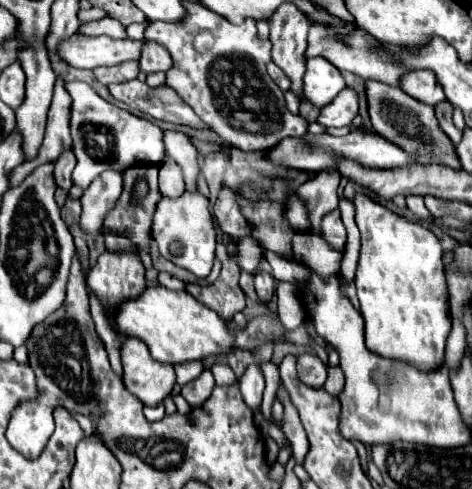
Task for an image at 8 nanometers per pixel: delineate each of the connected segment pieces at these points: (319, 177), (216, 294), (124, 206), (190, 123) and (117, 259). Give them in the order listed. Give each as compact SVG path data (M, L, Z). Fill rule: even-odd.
M320 170L296 190L308 208L314 234L318 234L322 218L338 208L338 182L340 174L336 170Z
M214 218L216 231L216 257L221 261L222 268L220 276L210 286L198 286L198 284L186 284L186 290L202 304L212 308L220 318L230 322L234 314L242 312L246 308L244 292L238 286L240 268L228 258L226 248L222 243L223 231L220 229L216 218Z
M128 168L124 172L124 192L120 196L120 200L116 202L116 206L112 208L112 212L108 212L108 218L104 220L104 226L110 230L110 232L116 232L116 234L124 234L126 238L130 238L132 244L136 246L142 246L142 248L150 248L150 226L152 226L152 216L154 216L154 208L156 204L160 202L162 194L158 190L158 170L156 168ZM144 178L148 182L148 194L142 196L142 198L134 198L132 196L132 190L134 190L134 184Z
M132 80L122 84L110 84L108 90L118 102L128 104L144 116L172 124L182 124L194 130L208 130L208 124L204 124L194 114L194 110L188 104L184 104L184 100L180 100L180 96L166 84L154 90L146 82Z
M118 250L118 252L104 252L98 256L98 262L88 272L88 288L100 298L102 306L116 306L124 300L138 298L146 284L144 284L144 264L136 250Z

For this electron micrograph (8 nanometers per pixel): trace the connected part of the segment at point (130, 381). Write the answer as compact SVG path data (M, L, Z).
M124 338L120 356L124 370L122 382L144 406L158 406L166 396L170 396L176 384L174 368L152 360L144 342Z

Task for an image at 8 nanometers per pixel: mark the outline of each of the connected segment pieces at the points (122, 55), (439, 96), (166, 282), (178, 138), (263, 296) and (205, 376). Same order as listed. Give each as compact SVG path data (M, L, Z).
M74 32L68 40L60 42L56 54L72 68L114 66L126 60L138 60L142 42L114 40L110 36L84 36Z
M430 70L408 72L402 78L400 88L406 94L410 94L412 98L416 98L416 100L420 100L424 104L430 104L430 106L436 106L436 104L440 104L440 102L446 100L444 90L442 90L440 82L436 80L436 74L430 72Z
M160 272L160 274L158 274L158 280L160 280L160 284L166 286L166 288L172 288L172 290L184 290L184 282L178 280L178 278L174 278L174 276L168 274L168 272Z
M164 132L164 144L166 144L166 152L172 160L176 160L182 166L184 172L184 180L186 180L186 190L188 192L198 192L198 150L194 148L194 144L190 142L190 138L186 138L180 132Z
M256 272L254 284L256 284L256 294L262 302L268 302L274 296L274 278L268 272Z
M204 370L196 380L182 386L182 396L192 408L198 408L198 406L204 406L204 402L212 394L212 390L214 390L212 372Z

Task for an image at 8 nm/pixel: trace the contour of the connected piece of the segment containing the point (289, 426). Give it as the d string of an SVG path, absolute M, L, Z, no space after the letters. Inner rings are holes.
M282 386L278 388L276 398L280 398L282 404L284 404L284 418L280 420L280 428L282 428L282 432L286 434L286 438L290 440L290 444L294 448L294 458L298 460L298 464L302 464L302 460L308 452L308 436L302 428L302 422L300 422L300 416L296 412L294 404L290 402L290 396L286 394L286 390Z

